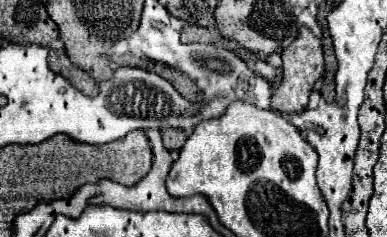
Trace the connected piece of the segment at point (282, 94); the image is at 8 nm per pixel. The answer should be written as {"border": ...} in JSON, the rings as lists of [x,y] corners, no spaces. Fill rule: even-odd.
{"border":[[[302,28],[300,36],[282,52],[282,82],[272,96],[272,110],[284,114],[298,114],[306,108],[308,96],[314,90],[314,84],[324,76],[324,58],[322,58],[322,44],[320,40],[308,30]]]}

